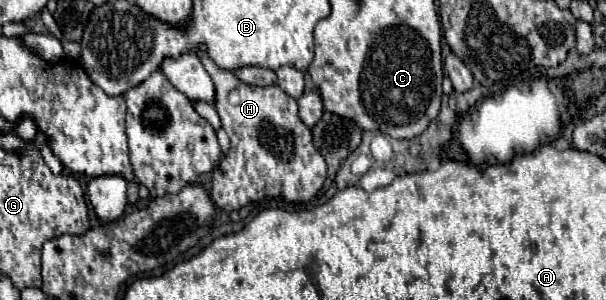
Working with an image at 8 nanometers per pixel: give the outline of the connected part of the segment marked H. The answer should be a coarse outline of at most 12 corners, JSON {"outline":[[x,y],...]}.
{"outline":[[193,51],[213,79],[231,139],[213,201],[313,199],[327,163],[277,85],[239,83]]}

